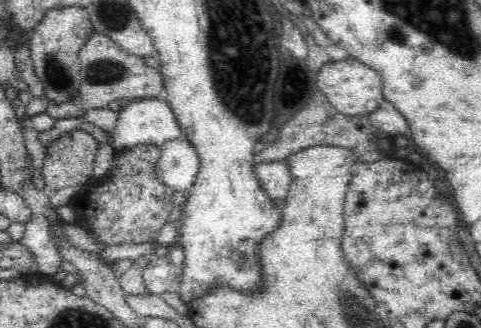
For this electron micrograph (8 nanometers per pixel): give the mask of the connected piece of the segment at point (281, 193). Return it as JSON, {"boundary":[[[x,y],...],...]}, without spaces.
{"boundary":[[[285,160],[258,163],[253,172],[270,199],[284,199],[288,195],[293,175]]]}

